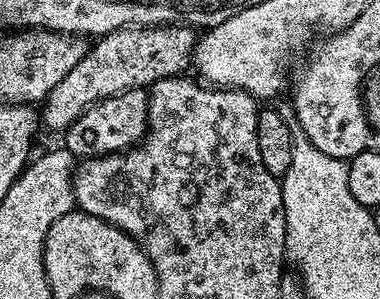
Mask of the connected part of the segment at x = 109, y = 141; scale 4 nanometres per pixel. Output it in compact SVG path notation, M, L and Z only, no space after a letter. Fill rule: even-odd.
M133 88L90 105L80 118L76 118L74 125L66 129L64 146L76 158L107 156L134 147L146 135L149 101L146 88Z

